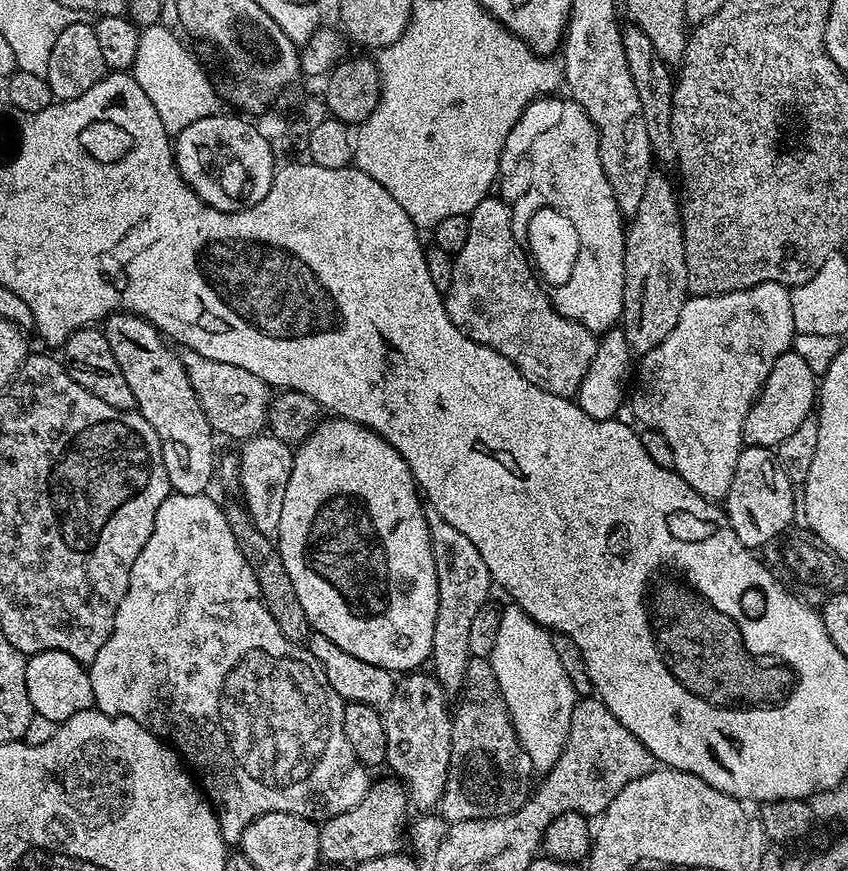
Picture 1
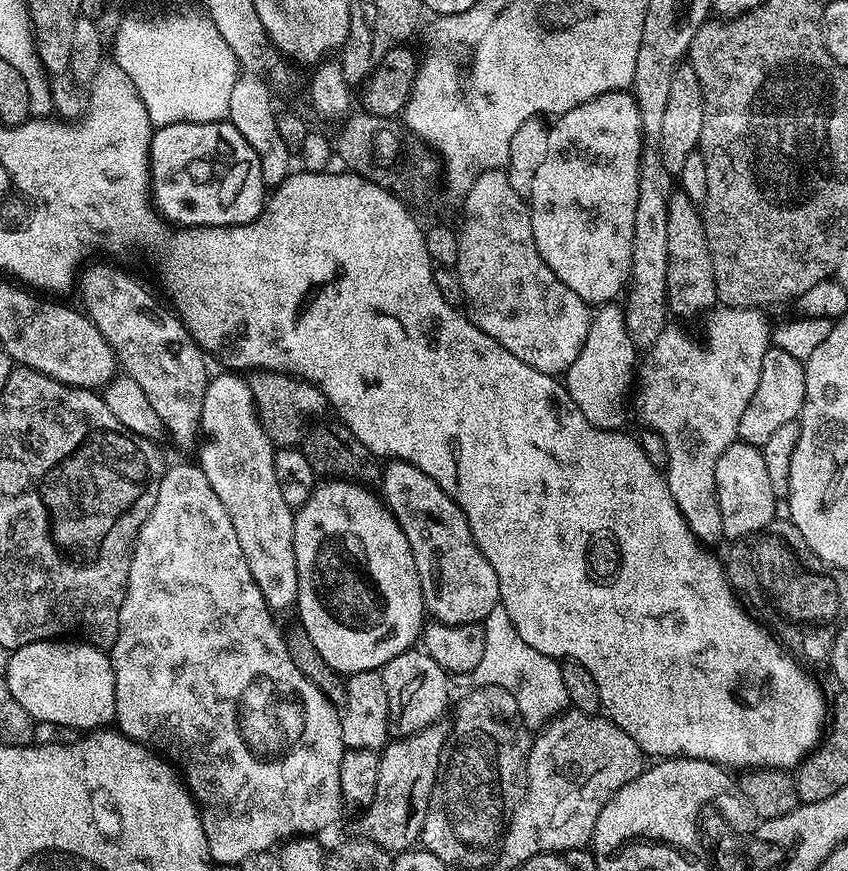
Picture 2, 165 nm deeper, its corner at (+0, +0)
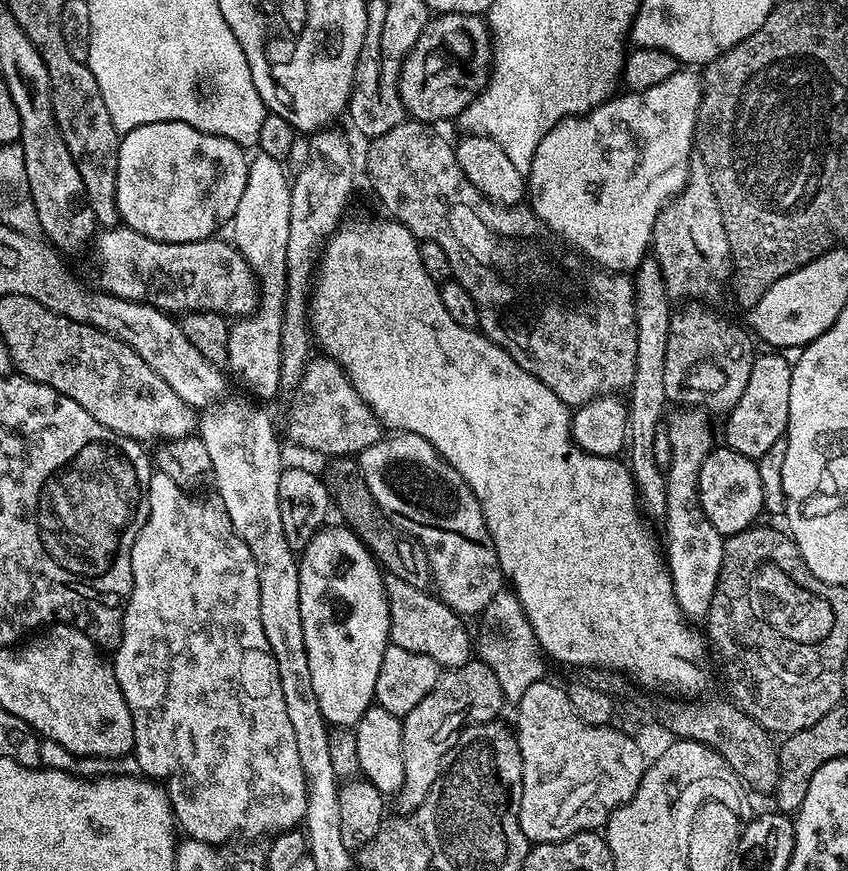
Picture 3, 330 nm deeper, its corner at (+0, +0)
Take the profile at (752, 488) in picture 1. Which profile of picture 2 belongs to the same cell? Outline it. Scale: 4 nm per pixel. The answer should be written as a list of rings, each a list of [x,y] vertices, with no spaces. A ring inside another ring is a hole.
[[[737,442],[726,446],[726,450],[722,450],[722,454],[718,458],[718,466],[714,470],[714,478],[716,479],[716,501],[718,502],[718,510],[722,510],[722,530],[724,536],[729,541],[735,542],[741,540],[744,536],[754,534],[758,530],[762,530],[771,520],[777,519],[778,501],[774,494],[774,486],[770,486],[770,477],[766,471],[766,458],[763,451],[755,444],[746,444]]]

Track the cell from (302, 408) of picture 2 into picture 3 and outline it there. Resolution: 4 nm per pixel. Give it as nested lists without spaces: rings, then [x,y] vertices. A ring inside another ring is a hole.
[[[323,354],[309,359],[288,404],[288,436],[300,448],[321,452],[327,458],[352,458],[366,446],[374,446],[386,429],[370,406],[354,390],[337,360]]]

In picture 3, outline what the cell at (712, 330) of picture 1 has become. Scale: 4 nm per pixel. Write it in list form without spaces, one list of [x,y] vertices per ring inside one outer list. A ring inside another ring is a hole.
[[[692,406],[676,410],[671,416],[672,413],[667,417],[666,431],[672,457],[666,470],[666,514],[662,517],[664,532],[668,535],[666,563],[668,571],[672,573],[676,601],[685,617],[703,621],[714,598],[725,542],[725,537],[720,536],[714,526],[710,526],[710,518],[706,518],[698,494],[698,474],[702,462],[706,462],[714,447],[712,428],[708,425],[709,417]]]

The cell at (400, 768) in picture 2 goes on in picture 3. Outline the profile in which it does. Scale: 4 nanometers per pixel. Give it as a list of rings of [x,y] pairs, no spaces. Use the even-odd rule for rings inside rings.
[[[473,658],[462,666],[441,671],[438,682],[434,682],[434,690],[430,690],[430,694],[426,694],[426,698],[402,718],[404,781],[394,797],[394,803],[404,811],[401,813],[414,814],[422,806],[460,736],[460,729],[469,722],[497,719],[501,715],[500,707],[505,707],[505,704],[498,678],[494,678],[494,672],[483,660]]]

